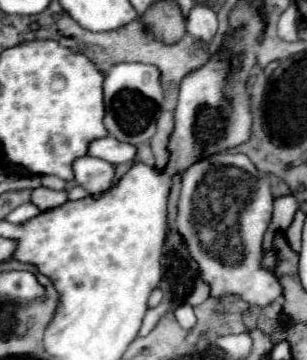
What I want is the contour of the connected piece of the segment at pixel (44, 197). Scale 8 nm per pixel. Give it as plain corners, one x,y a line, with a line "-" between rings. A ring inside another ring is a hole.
39,186
31,192
31,202
41,210
41,212
47,212
51,208
57,208
61,204
67,202
67,192
61,190
61,192
55,192
55,190
49,190
45,186

